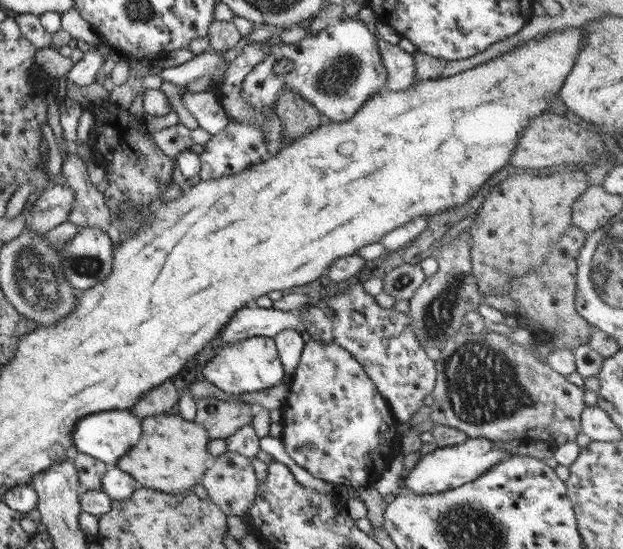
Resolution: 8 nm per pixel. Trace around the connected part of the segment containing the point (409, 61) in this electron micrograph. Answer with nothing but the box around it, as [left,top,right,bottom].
[377,39,415,90]

